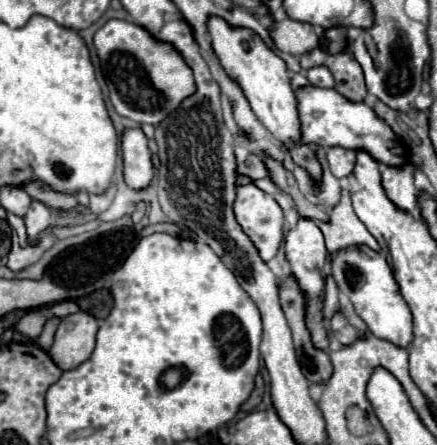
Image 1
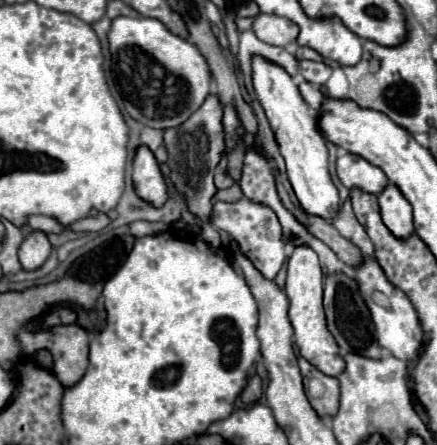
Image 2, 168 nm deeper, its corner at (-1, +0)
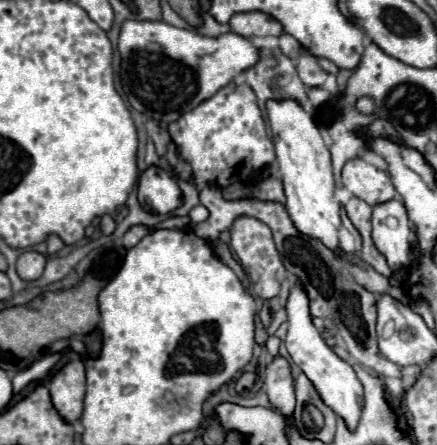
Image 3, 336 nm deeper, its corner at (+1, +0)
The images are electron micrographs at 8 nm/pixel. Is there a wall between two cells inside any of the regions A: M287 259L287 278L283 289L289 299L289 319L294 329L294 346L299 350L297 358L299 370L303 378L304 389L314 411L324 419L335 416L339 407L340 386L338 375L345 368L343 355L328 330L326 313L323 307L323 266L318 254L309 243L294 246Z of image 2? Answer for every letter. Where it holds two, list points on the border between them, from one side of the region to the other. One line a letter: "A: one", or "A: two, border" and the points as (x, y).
A: two, border (300, 355), (320, 371), (337, 377)

